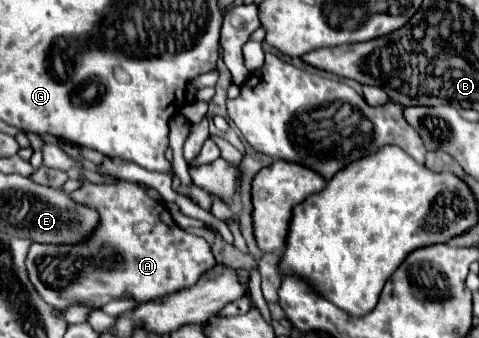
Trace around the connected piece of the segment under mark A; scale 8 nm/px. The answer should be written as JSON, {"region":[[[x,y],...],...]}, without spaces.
{"region":[[[79,178],[81,188],[71,192],[71,200],[97,210],[97,228],[81,244],[31,244],[27,256],[29,280],[41,298],[55,308],[69,304],[89,304],[101,308],[109,300],[129,298],[149,302],[181,288],[191,288],[207,268],[217,262],[209,244],[173,224],[163,202],[151,200],[139,184],[115,182],[93,184]]]}

